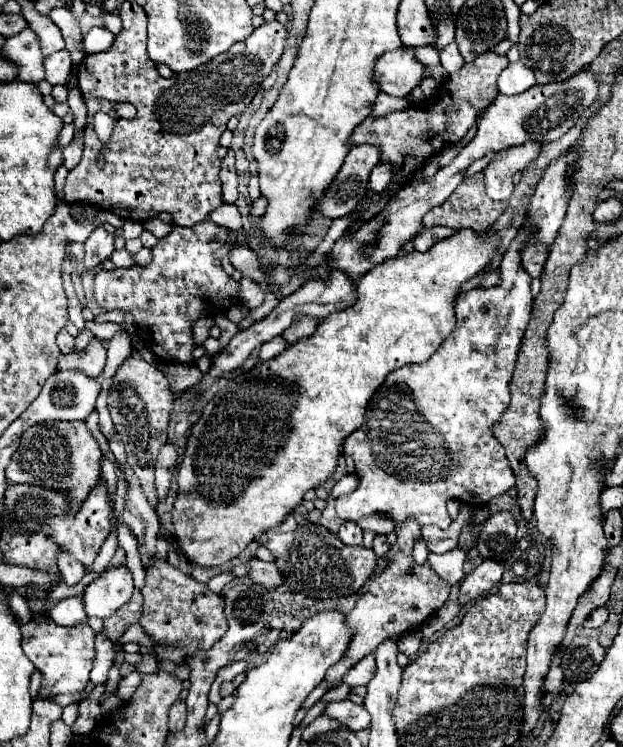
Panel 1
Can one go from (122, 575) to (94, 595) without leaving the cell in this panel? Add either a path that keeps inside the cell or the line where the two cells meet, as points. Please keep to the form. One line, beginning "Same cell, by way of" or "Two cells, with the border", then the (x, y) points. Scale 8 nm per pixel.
Same cell, by way of (112, 593), (95, 596)

